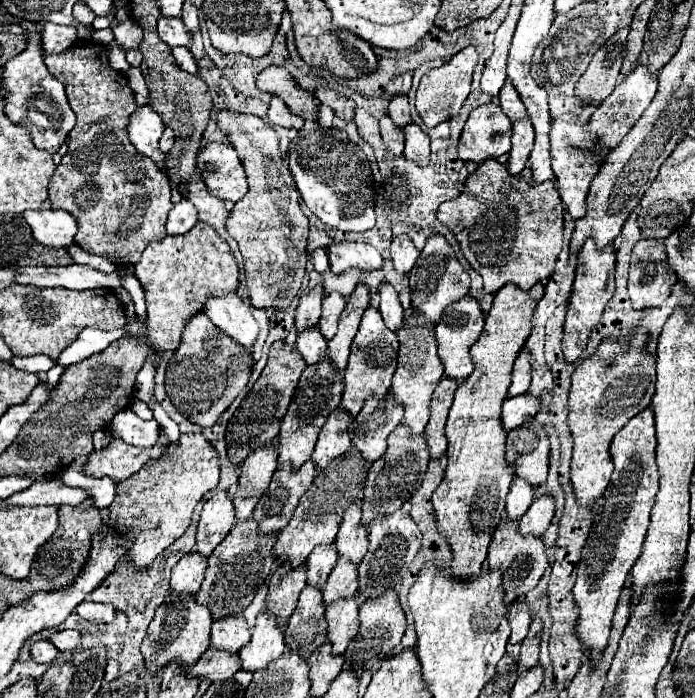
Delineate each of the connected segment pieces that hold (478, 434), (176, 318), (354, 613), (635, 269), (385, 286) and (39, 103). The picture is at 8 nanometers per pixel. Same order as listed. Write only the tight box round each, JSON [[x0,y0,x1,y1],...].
[[431,283,541,577],[127,221,239,351],[327,597,359,655],[629,239,677,307],[377,281,403,331],[3,29,75,153]]

